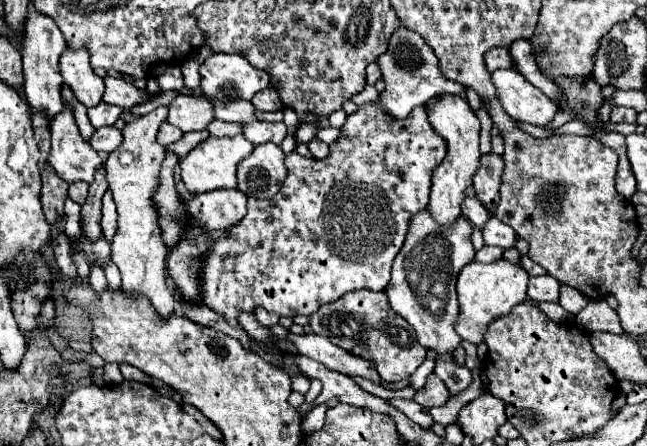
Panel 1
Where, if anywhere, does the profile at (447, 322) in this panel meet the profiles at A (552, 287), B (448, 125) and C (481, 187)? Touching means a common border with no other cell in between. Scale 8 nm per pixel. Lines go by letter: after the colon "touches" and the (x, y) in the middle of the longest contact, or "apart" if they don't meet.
A: apart
B: touches (437, 221)
C: apart

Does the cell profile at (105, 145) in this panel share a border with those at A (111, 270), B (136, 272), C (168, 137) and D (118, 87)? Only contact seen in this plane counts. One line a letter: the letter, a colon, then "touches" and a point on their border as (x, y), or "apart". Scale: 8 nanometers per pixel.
A: apart
B: touches (119, 145)
C: apart
D: apart

